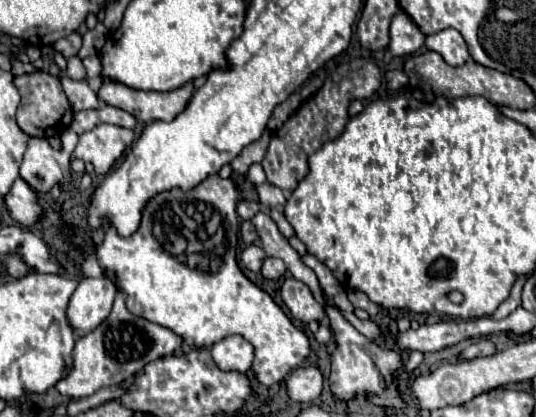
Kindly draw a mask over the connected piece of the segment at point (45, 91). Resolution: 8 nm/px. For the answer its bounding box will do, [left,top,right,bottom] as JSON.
[16,71,74,137]

